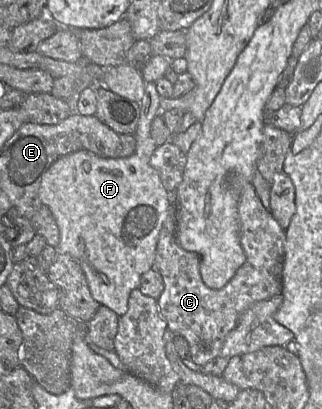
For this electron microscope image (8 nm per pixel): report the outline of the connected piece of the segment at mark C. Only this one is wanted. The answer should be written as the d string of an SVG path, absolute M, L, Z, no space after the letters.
M245 179L232 181L238 181L240 244L246 261L222 289L210 289L204 284L198 254L184 250L177 242L174 201L160 231L156 248L154 269L160 273L164 282L164 290L157 299L160 315L166 321L169 333L182 336L188 342L191 359L200 367L220 356L227 334L235 328L239 317L246 310L257 302L282 293L285 230L265 209L252 182Z

